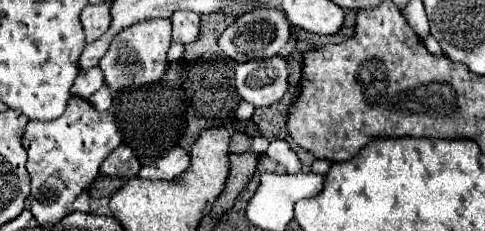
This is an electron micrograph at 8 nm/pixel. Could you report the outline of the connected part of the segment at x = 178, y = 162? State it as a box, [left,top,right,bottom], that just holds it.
[139,147,191,181]

